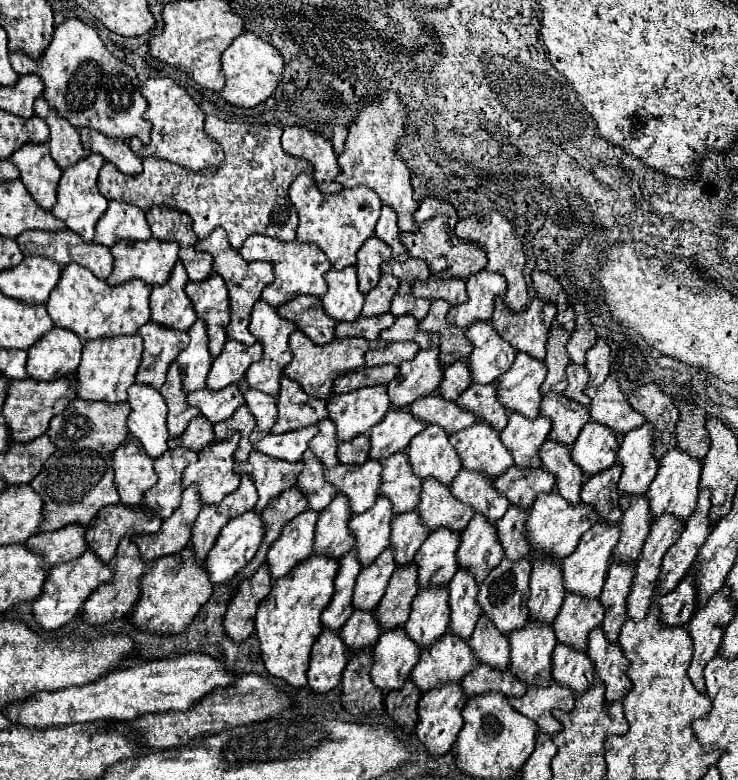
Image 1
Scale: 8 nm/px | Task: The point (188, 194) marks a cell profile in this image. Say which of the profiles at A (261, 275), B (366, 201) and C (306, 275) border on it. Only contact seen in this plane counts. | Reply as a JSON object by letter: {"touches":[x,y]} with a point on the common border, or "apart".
{"A":{"touches":[226,234]},"B":{"touches":[293,204]},"C":{"touches":[267,235]}}

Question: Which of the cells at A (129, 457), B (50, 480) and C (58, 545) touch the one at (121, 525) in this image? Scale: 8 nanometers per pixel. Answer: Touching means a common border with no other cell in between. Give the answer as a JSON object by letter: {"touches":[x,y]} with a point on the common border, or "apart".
{"A":{"touches":[129,504]},"B":{"touches":[100,510]},"C":{"touches":[86,539]}}

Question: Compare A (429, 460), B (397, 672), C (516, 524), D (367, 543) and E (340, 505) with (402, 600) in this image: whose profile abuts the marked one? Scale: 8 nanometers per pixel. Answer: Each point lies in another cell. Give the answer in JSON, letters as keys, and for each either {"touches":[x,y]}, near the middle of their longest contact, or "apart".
{"A":"apart","B":{"touches":[393,627]},"C":"apart","D":"apart","E":"apart"}

